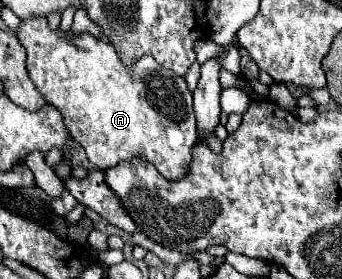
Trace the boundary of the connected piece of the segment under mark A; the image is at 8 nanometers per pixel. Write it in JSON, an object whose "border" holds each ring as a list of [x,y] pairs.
{"border":[[[41,17],[23,21],[17,31],[17,37],[27,51],[27,69],[31,81],[43,93],[47,103],[63,115],[69,135],[85,149],[89,163],[95,169],[107,171],[123,161],[145,157],[145,161],[153,163],[157,171],[169,181],[187,177],[191,149],[197,143],[197,131],[193,115],[193,97],[183,77],[161,67],[151,55],[143,55],[133,67],[127,67],[119,61],[119,55],[113,45],[103,43],[89,33],[75,37],[71,31],[51,31],[47,27],[47,21]]]}

